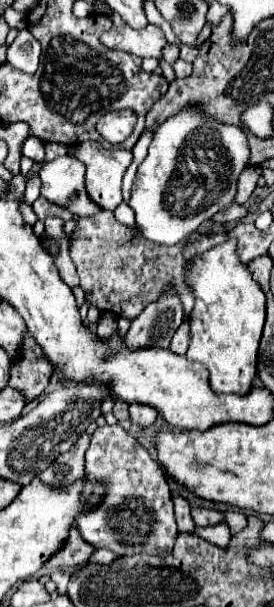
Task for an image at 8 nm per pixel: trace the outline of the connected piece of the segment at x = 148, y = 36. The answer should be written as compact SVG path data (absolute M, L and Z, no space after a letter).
M128 24L112 26L108 32L100 36L100 42L110 50L116 48L120 52L128 52L140 58L148 58L148 56L160 58L160 52L166 46L166 38L162 30L152 24L140 30L134 30Z

